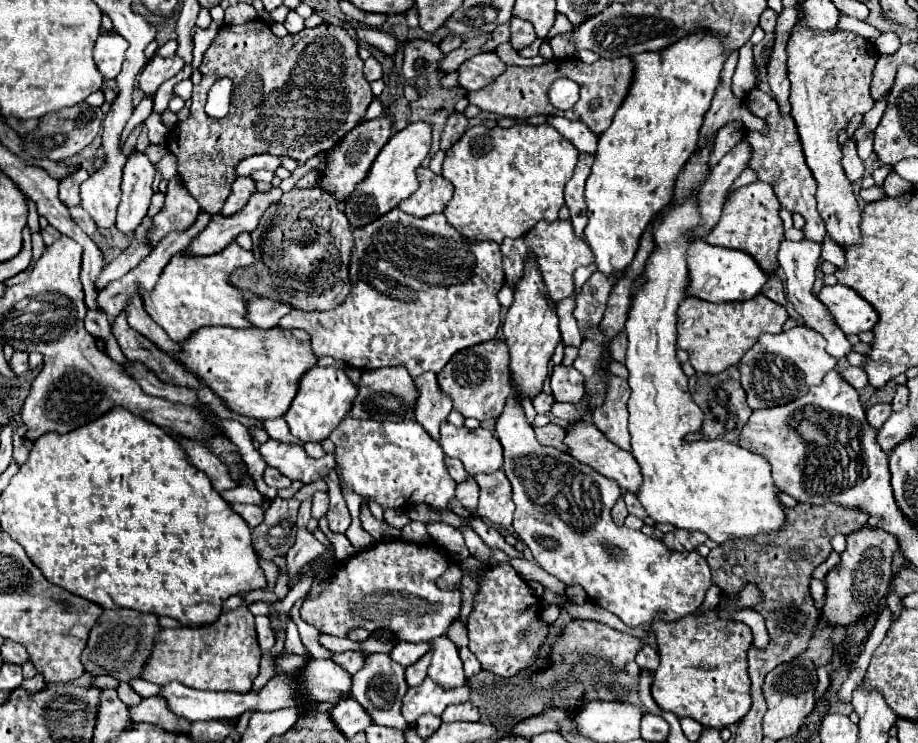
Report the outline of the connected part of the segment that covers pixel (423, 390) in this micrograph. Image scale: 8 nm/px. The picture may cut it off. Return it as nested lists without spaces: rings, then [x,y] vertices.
[[[434,372],[420,374],[416,378],[416,386],[420,390],[420,398],[416,402],[416,420],[434,440],[440,440],[440,426],[452,412],[452,400],[442,396]]]

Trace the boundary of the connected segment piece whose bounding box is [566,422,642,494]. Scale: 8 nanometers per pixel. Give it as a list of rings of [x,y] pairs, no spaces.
[[[592,422],[580,424],[580,428],[576,428],[576,424],[572,424],[570,430],[568,430],[568,436],[566,436],[566,446],[570,448],[570,454],[572,454],[576,460],[580,460],[580,462],[592,466],[598,474],[604,474],[606,478],[616,480],[618,486],[620,486],[624,492],[638,494],[640,484],[642,484],[642,474],[640,474],[640,468],[638,468],[638,464],[636,464],[636,458],[634,458],[630,452],[626,452],[626,450],[618,448],[616,444],[612,444]]]

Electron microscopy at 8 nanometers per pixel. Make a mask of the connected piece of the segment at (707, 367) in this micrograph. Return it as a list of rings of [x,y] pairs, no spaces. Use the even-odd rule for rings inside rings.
[[[758,294],[750,302],[740,304],[712,304],[694,296],[686,296],[678,310],[678,348],[690,354],[690,364],[696,372],[718,374],[728,366],[740,364],[742,356],[758,342],[762,334],[780,334],[786,320],[786,308],[772,302],[764,294]]]

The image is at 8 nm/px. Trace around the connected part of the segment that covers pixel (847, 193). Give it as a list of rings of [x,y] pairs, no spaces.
[[[792,28],[788,44],[788,80],[792,82],[790,104],[792,118],[798,126],[798,134],[804,146],[806,164],[818,182],[818,212],[826,224],[830,238],[840,248],[852,248],[862,242],[860,222],[862,210],[852,192],[842,162],[838,130],[856,112],[870,112],[874,98],[870,96],[870,84],[876,66],[876,48],[854,32],[808,32],[806,28]]]

